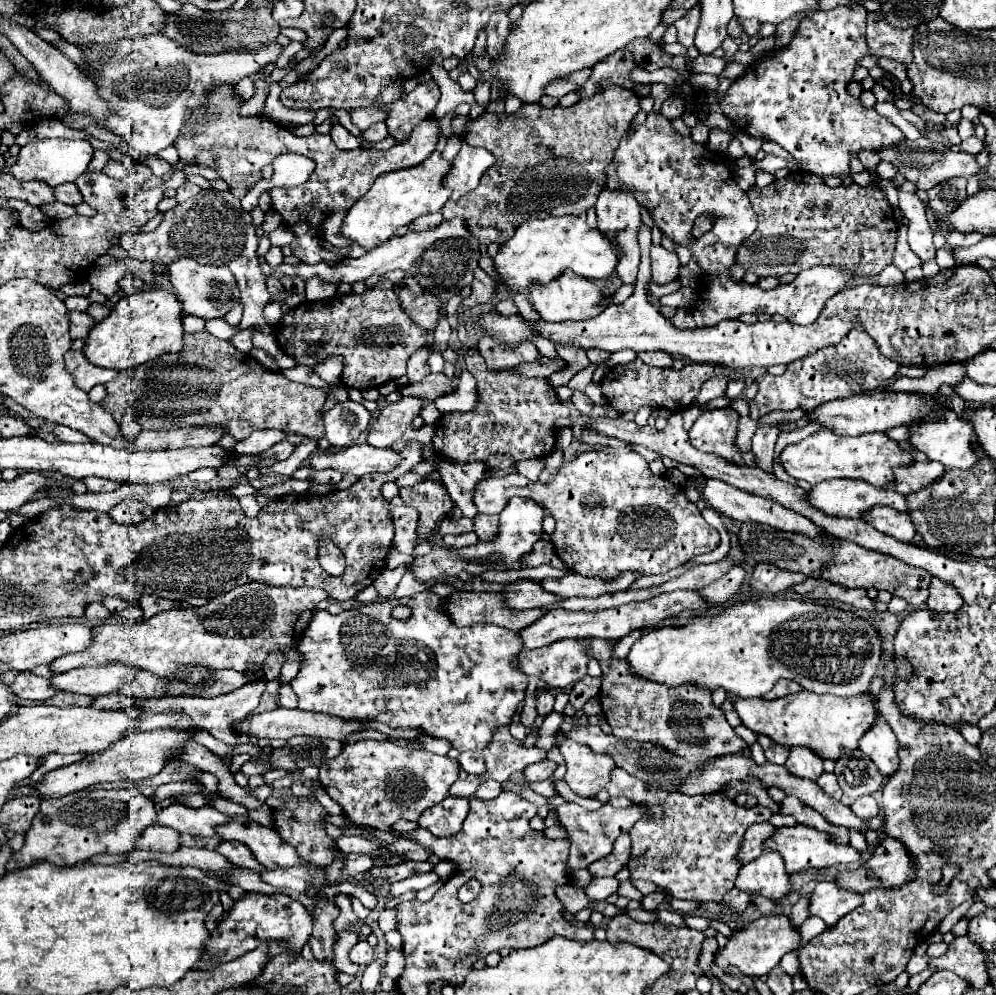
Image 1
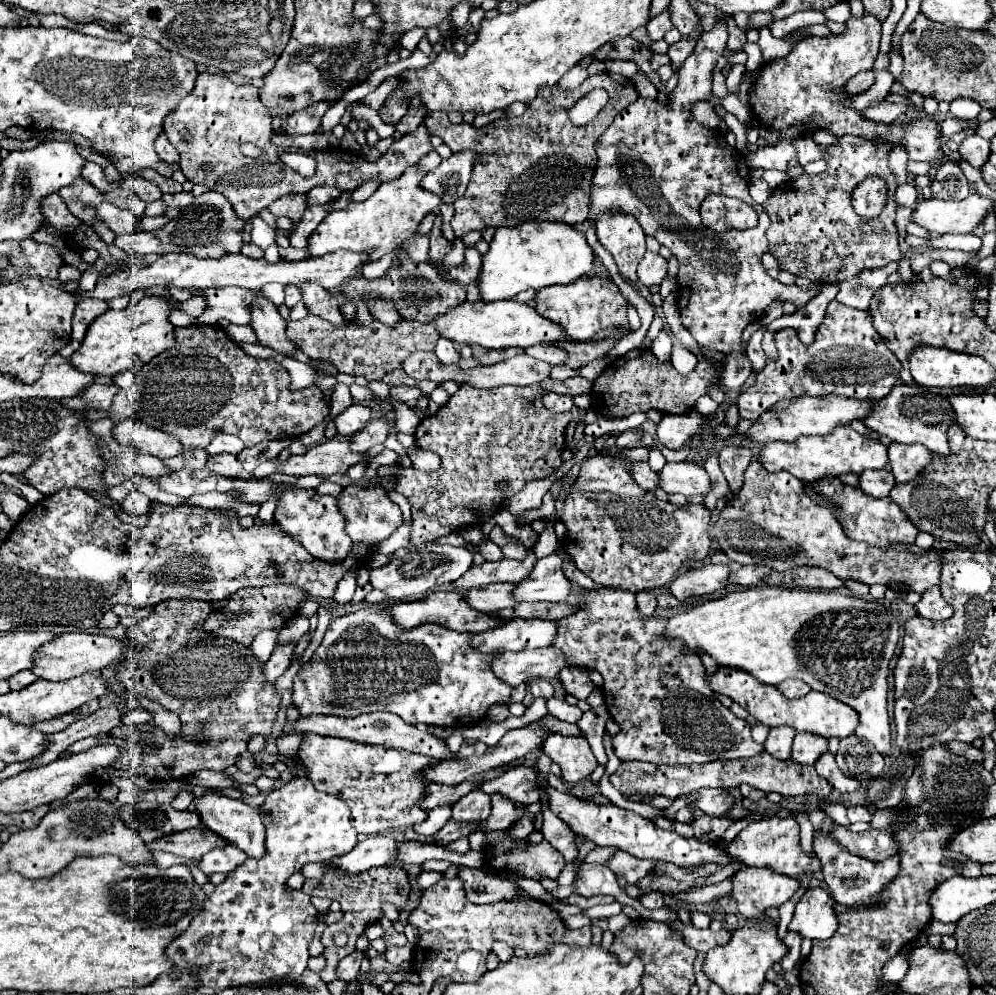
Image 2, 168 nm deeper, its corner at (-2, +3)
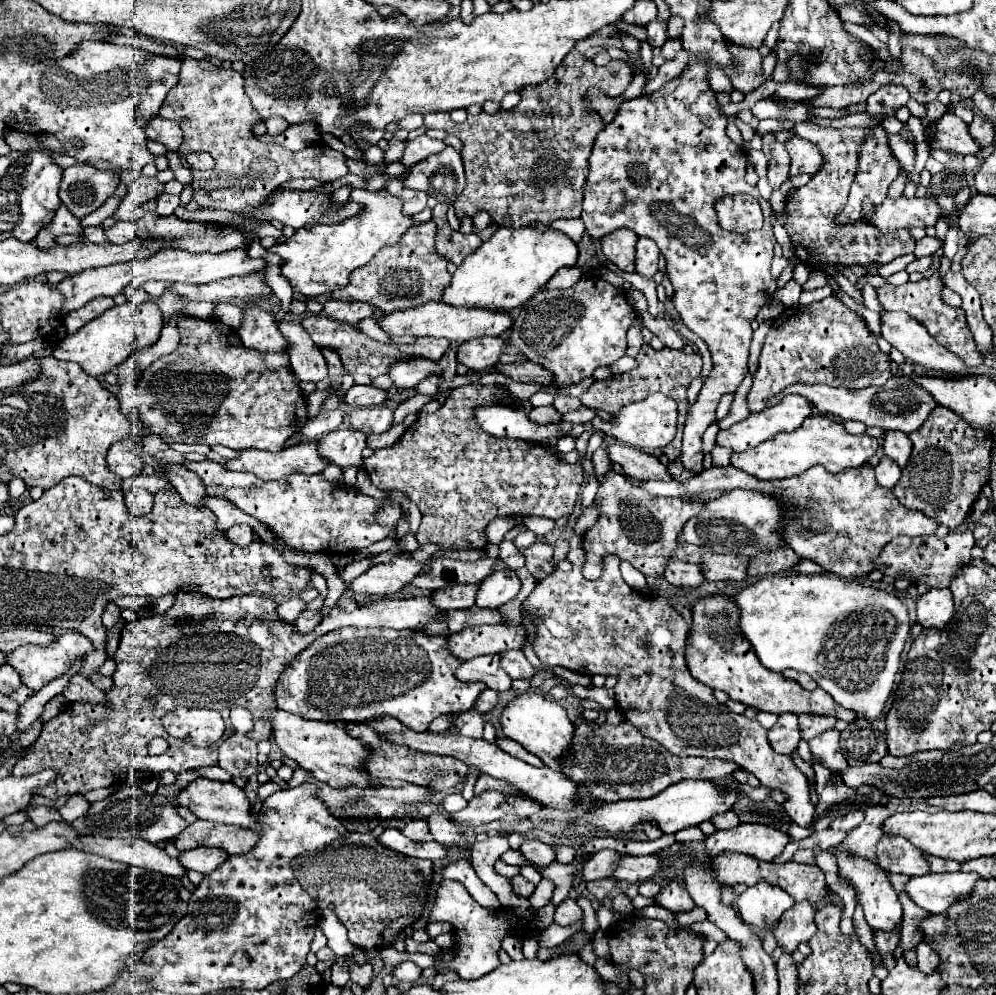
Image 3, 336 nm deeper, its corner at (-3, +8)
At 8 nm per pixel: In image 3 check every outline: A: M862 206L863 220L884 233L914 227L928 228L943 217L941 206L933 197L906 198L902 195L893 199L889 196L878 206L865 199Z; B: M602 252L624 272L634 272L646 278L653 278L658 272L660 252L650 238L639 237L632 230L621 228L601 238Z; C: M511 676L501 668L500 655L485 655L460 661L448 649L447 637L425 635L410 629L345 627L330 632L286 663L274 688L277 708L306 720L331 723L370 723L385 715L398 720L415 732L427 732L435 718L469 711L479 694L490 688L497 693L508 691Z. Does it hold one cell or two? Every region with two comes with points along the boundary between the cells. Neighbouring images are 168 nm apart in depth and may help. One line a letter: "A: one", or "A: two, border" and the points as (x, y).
A: one
B: two, border (639, 237), (634, 245), (635, 270)
C: two, border (462, 661), (454, 671), (454, 675), (462, 681), (479, 681), (487, 687)

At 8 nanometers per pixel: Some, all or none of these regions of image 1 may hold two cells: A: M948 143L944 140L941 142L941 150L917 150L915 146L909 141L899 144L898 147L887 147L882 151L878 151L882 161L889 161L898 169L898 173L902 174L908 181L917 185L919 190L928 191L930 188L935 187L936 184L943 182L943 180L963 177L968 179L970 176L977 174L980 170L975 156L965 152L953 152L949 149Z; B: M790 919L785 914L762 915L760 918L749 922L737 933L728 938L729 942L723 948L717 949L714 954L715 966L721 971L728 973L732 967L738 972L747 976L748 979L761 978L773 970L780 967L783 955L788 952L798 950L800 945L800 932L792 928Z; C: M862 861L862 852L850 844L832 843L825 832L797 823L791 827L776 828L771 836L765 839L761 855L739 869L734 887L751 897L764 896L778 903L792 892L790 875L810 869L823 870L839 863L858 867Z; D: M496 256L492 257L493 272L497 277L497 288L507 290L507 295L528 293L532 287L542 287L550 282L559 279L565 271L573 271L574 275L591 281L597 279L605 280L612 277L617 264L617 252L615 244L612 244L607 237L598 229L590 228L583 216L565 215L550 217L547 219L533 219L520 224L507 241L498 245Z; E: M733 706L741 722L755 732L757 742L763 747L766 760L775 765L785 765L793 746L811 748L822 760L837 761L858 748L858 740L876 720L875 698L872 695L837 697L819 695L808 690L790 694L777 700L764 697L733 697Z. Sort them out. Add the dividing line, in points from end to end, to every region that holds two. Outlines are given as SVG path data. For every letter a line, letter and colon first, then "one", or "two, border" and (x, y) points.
A: one
B: one
C: two, border (763, 851), (774, 851), (782, 860), (784, 869), (789, 875)
D: one
E: two, border (758, 735), (765, 734), (770, 739), (785, 745), (789, 749)

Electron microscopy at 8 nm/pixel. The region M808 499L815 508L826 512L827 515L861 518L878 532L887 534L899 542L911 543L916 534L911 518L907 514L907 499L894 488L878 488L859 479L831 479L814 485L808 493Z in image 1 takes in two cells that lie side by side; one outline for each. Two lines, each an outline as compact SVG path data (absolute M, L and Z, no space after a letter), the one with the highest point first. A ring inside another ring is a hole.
M831 479L814 485L808 493L808 499L815 508L826 512L827 515L861 518L861 513L876 505L896 508L899 512L907 513L908 505L904 494L899 494L894 488L878 488L859 479Z
M884 505L872 506L861 513L861 519L878 532L887 534L899 542L911 543L916 534L910 516L905 512L899 512L896 508Z

